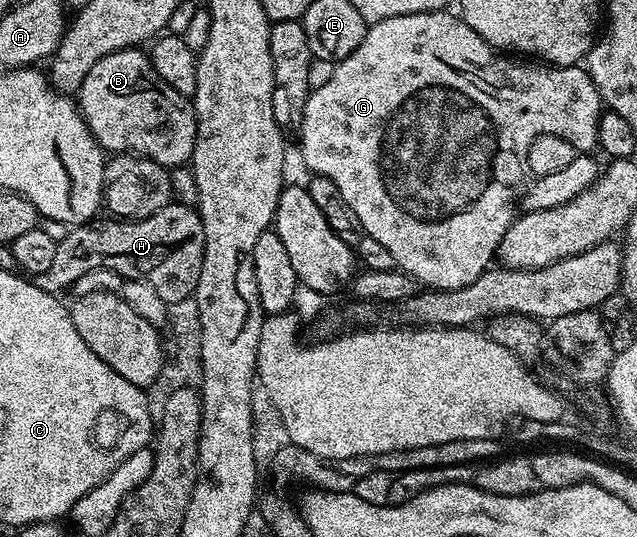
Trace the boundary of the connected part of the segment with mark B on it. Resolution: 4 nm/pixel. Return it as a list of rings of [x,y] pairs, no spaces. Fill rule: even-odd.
[[[144,49],[120,50],[111,56],[103,56],[103,60],[99,60],[95,68],[87,72],[75,101],[102,151],[114,155],[126,152],[140,154],[142,158],[155,160],[155,164],[166,168],[184,167],[193,157],[197,139],[197,111],[186,95],[175,92],[175,88],[171,88],[171,84],[167,84],[167,80],[155,72]]]

